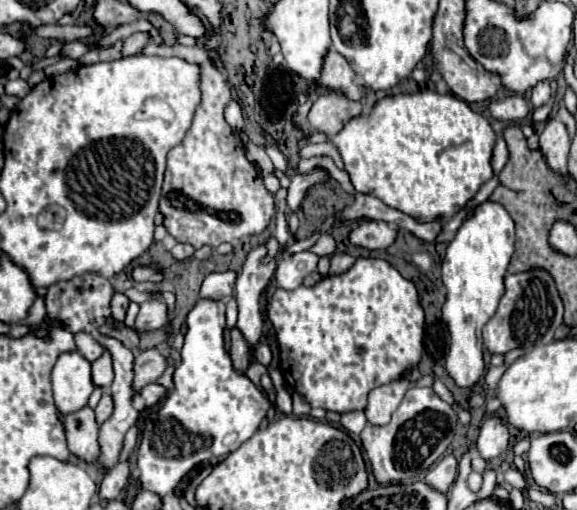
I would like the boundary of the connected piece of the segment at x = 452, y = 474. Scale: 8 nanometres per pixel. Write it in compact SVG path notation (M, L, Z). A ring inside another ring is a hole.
M447 454L427 470L425 482L435 486L437 490L447 492L449 486L455 482L455 478L457 478L457 458L453 454Z

